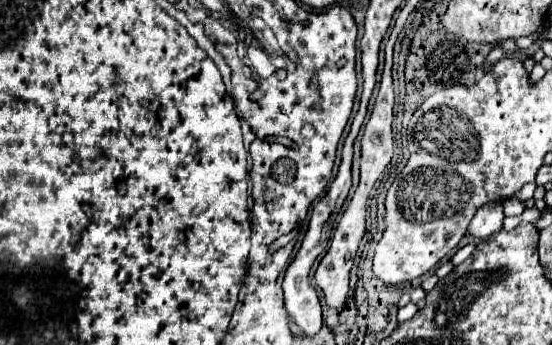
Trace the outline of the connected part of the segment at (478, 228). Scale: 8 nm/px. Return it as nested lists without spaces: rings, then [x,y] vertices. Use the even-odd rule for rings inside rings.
[[[504,201],[502,203],[488,203],[476,211],[468,225],[468,235],[474,237],[490,237],[502,227],[504,219]]]

